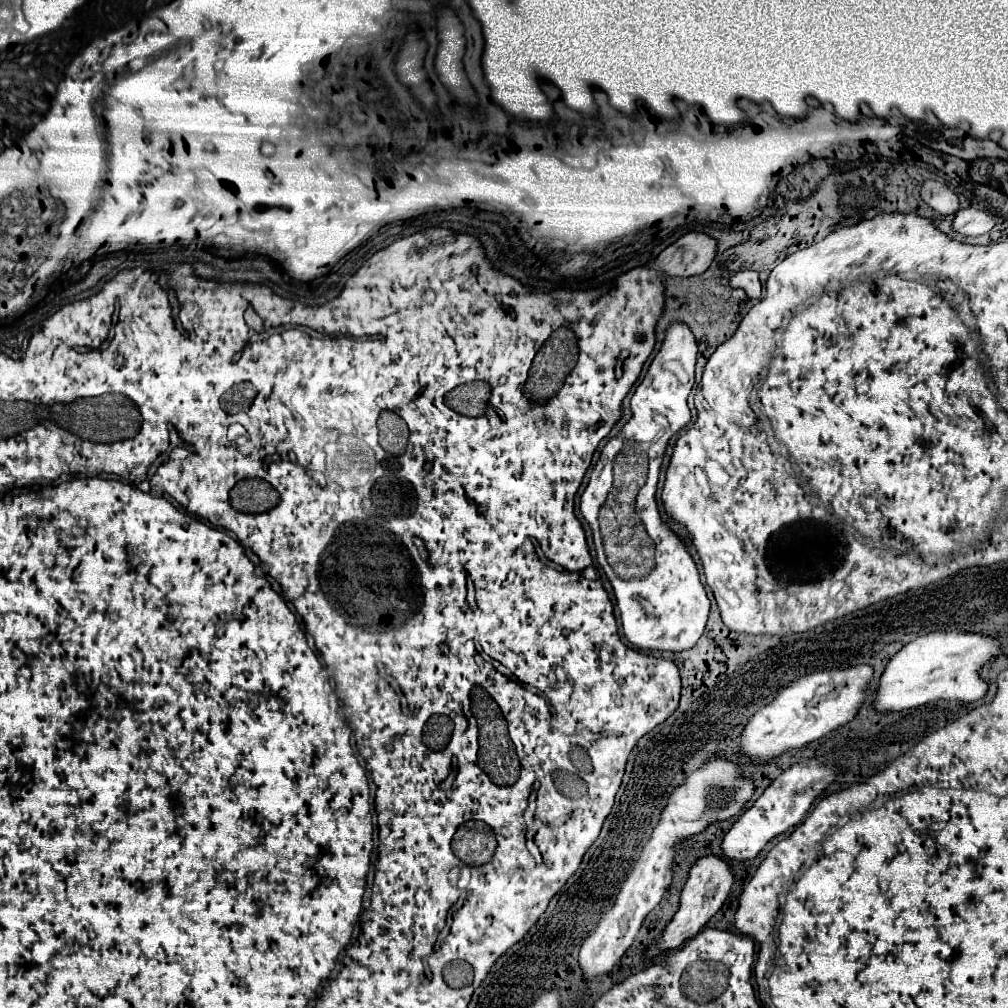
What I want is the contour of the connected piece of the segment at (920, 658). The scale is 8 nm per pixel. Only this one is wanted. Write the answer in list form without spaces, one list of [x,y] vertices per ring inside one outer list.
[[[949,631],[917,637],[887,663],[879,685],[873,691],[871,707],[877,713],[891,713],[935,703],[939,699],[961,699],[967,703],[979,701],[987,693],[987,687],[979,677],[979,669],[995,655],[999,655],[999,641],[985,635]]]

